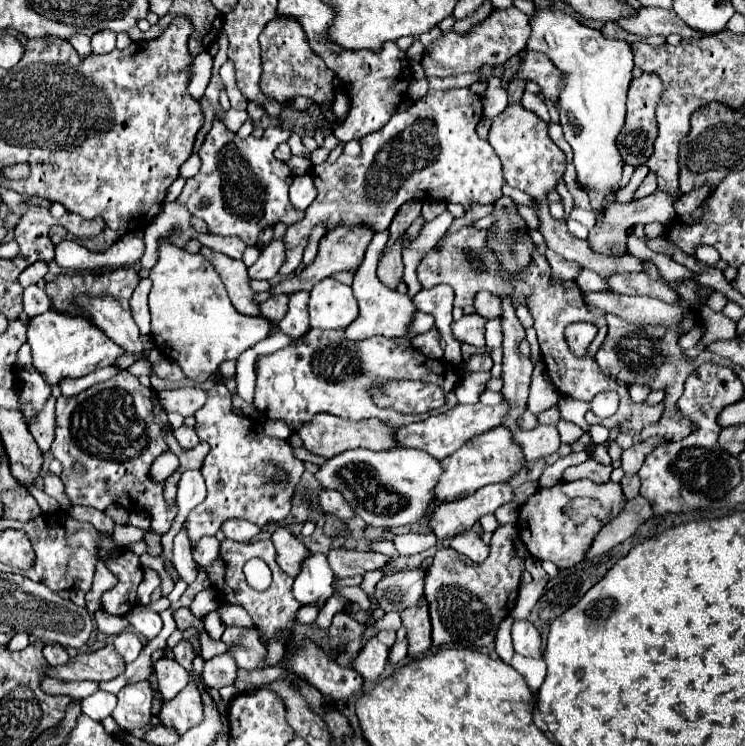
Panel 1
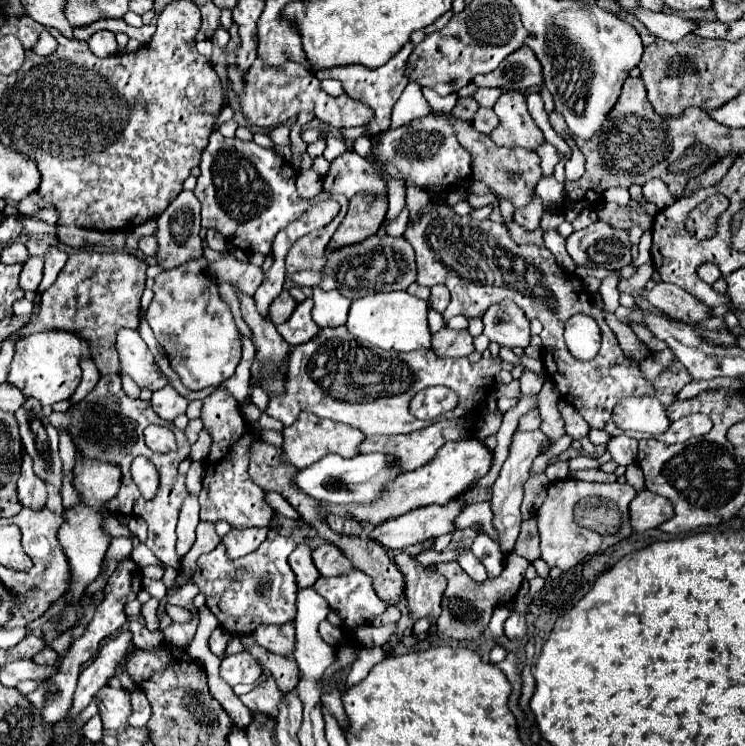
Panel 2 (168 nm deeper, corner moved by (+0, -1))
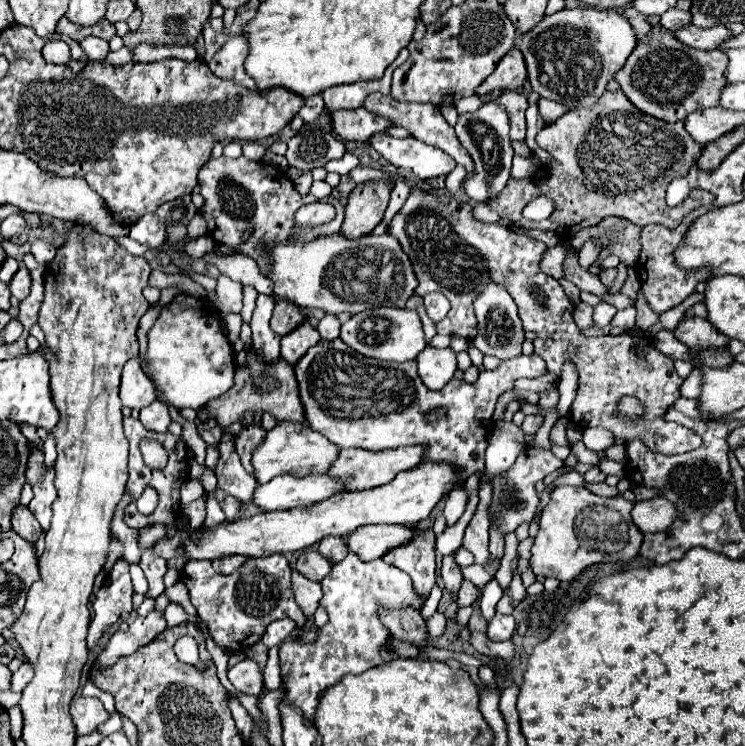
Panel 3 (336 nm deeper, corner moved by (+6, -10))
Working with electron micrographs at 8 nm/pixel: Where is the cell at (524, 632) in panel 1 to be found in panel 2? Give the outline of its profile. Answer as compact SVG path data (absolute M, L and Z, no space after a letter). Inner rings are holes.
M511 613L511 617L505 621L505 635L511 641L523 641L527 635L527 623L525 617L519 613Z

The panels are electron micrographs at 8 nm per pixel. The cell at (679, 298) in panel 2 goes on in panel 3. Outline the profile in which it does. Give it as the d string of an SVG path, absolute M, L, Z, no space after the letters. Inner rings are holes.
M705 318L681 320L675 330L675 338L691 350L727 350L729 346L729 338L723 338L723 334L719 334Z

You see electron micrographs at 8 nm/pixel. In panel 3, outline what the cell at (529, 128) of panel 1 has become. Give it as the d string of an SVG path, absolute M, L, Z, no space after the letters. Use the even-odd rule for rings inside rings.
M505 90L499 96L499 102L505 106L511 118L511 140L525 140L525 110L527 96L515 90Z

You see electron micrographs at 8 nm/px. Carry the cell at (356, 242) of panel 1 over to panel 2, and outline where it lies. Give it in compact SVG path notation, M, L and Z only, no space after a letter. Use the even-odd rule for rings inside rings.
M353 197L345 219L329 241L329 249L339 249L339 245L355 245L375 235L385 219L385 213L387 201L383 197Z

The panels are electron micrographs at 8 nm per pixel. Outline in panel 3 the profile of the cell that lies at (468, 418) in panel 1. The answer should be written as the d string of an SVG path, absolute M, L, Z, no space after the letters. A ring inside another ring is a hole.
M403 446L397 450L383 450L383 452L367 452L359 448L349 448L349 450L341 450L337 460L325 474L329 474L331 478L341 478L345 482L345 490L349 492L369 490L369 488L391 482L397 476L397 472L417 466L423 460L423 454L425 454L423 446Z

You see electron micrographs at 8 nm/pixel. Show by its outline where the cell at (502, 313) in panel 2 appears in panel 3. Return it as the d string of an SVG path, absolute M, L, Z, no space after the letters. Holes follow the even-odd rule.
M489 282L475 300L475 314L477 314L479 326L477 326L477 336L473 338L471 344L481 354L489 354L499 360L509 360L509 358L521 356L523 328L521 328L521 320L517 316L517 304L513 302L513 298L505 290L505 286Z

